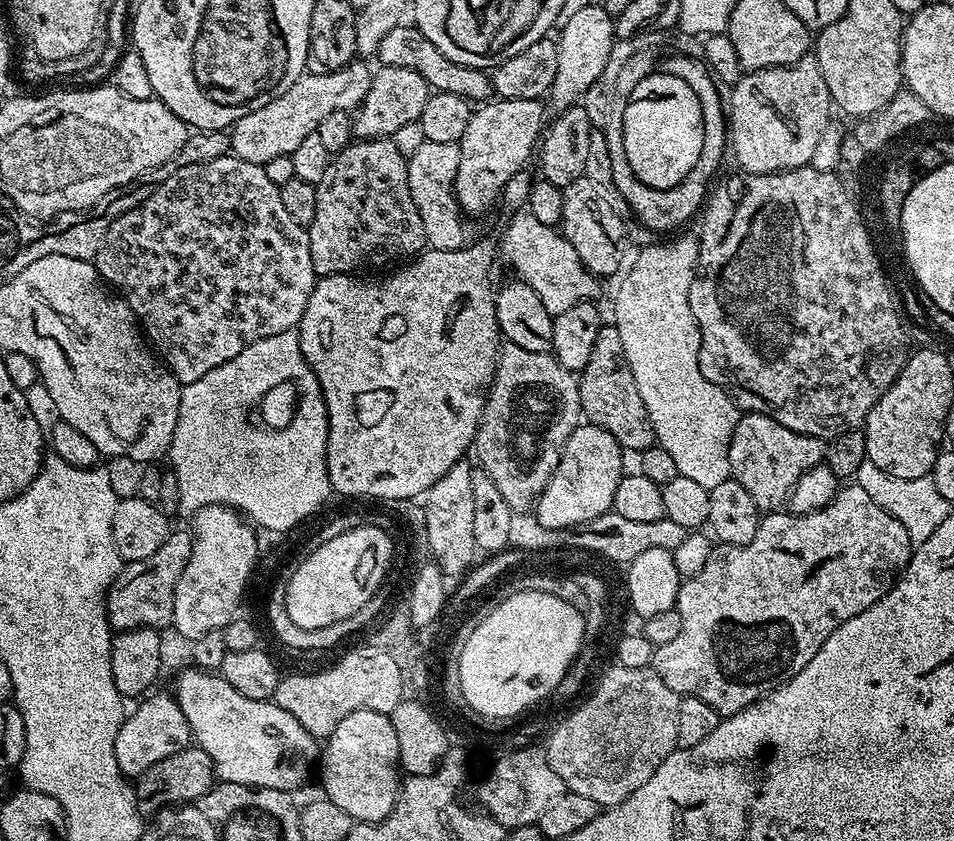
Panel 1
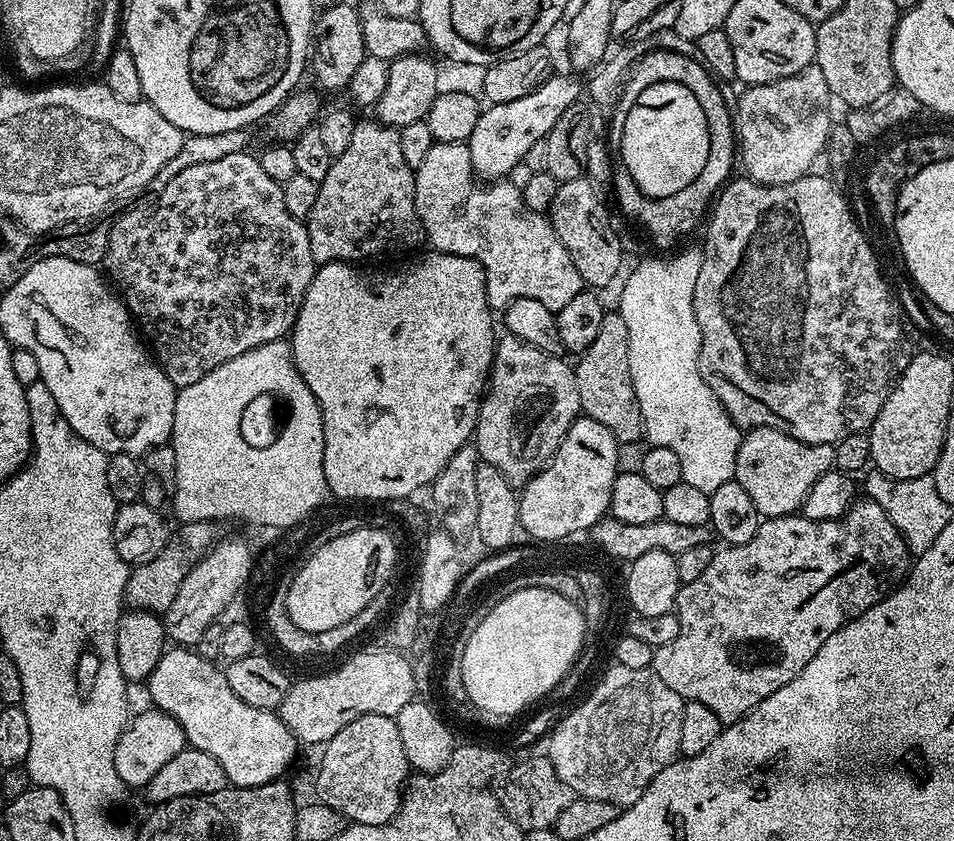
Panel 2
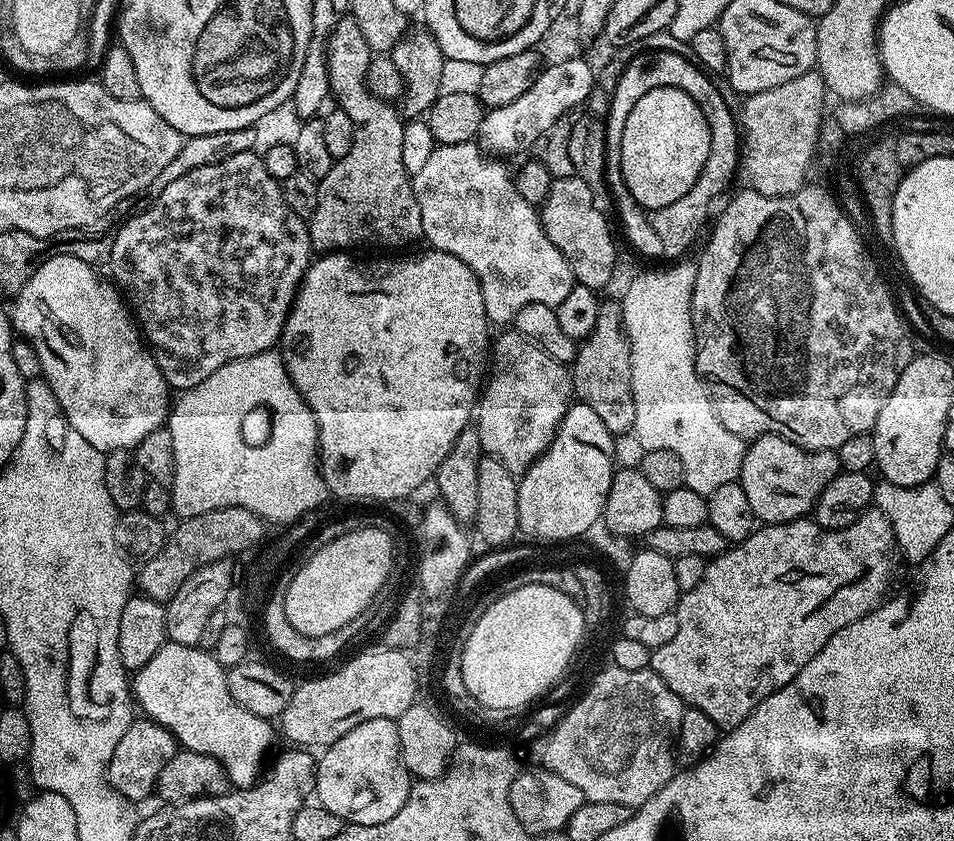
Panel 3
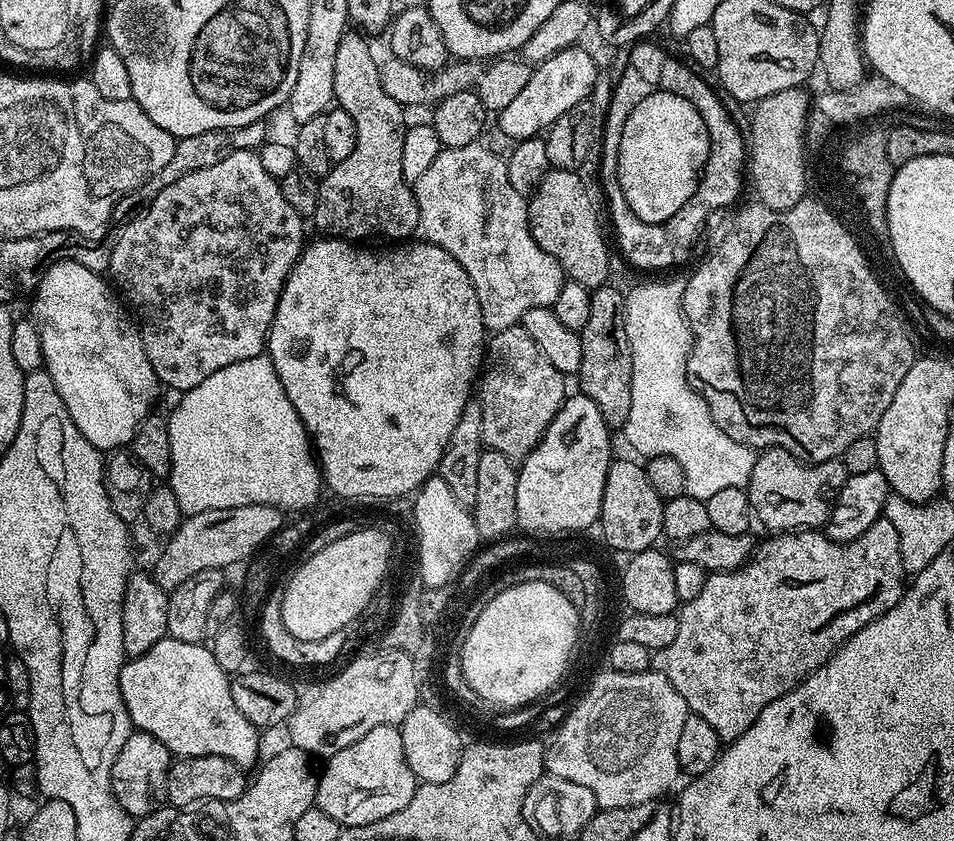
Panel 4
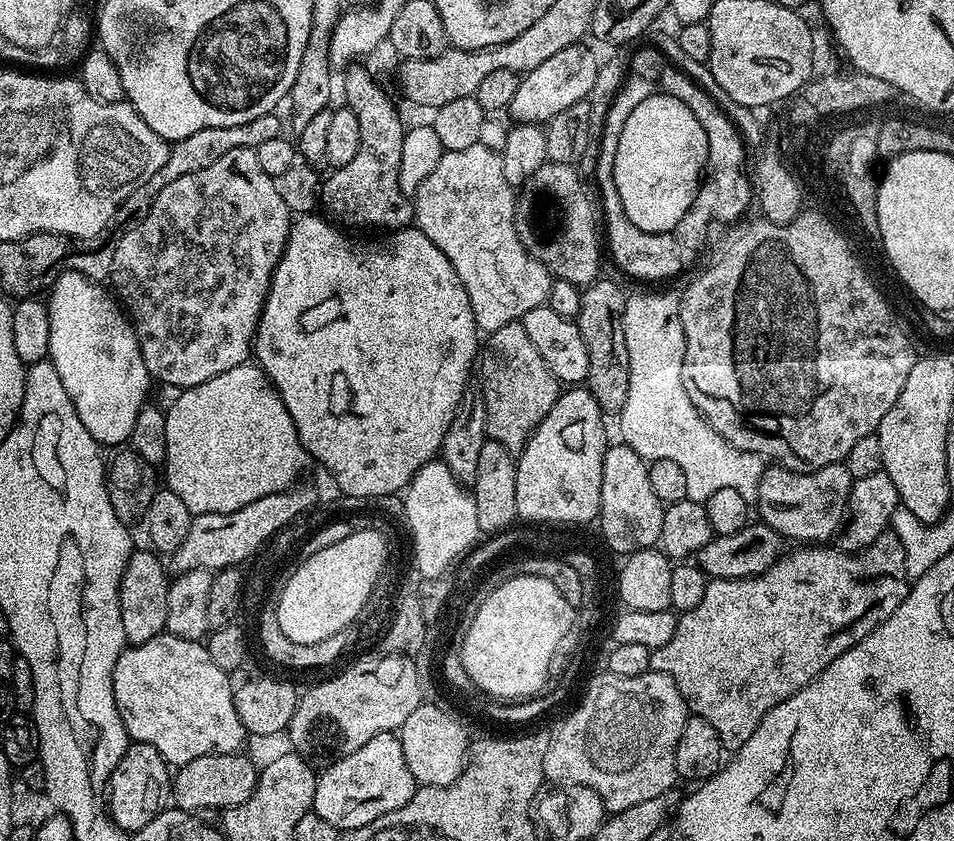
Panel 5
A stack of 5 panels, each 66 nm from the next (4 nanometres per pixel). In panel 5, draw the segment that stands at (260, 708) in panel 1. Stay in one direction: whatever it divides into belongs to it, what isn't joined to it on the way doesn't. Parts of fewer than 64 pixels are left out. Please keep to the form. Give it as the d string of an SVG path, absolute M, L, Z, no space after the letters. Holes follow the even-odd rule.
M167 630L150 638L150 642L125 647L114 666L114 702L128 731L129 741L154 746L170 766L210 754L240 752L246 733L238 718L238 710L234 710L233 681L228 680L231 680L229 673L217 666L201 641L178 638Z

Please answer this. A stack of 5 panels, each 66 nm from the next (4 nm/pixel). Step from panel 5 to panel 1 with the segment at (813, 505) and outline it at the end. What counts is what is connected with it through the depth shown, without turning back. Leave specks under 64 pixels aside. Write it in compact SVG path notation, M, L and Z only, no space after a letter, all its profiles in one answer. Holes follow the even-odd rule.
M757 412L743 413L737 419L734 426L734 434L730 438L730 450L728 451L728 461L732 471L731 479L737 480L742 487L754 498L754 506L758 506L761 513L767 514L783 509L788 503L788 495L792 493L792 488L814 466L825 463L826 444L819 436L803 436L794 430L786 430L782 422L775 420L773 416L758 414Z

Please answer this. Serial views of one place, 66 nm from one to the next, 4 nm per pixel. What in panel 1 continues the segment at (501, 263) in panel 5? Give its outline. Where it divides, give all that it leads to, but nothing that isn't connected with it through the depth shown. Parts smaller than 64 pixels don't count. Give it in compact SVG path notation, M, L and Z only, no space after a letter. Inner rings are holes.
M425 140L414 154L408 157L408 177L410 178L410 194L414 198L414 206L418 206L418 218L422 218L424 242L428 248L438 250L455 250L463 248L465 213L460 211L456 200L456 171L460 161L459 144L443 144ZM521 210L511 217L508 229L504 232L504 241L498 244L499 251L508 260L512 260L512 268L515 275L546 306L546 310L552 316L562 314L562 310L570 310L583 300L592 300L595 297L597 277L593 276L584 263L574 254L574 246L564 236L563 232L557 230L551 224L538 222L534 214L527 210Z

